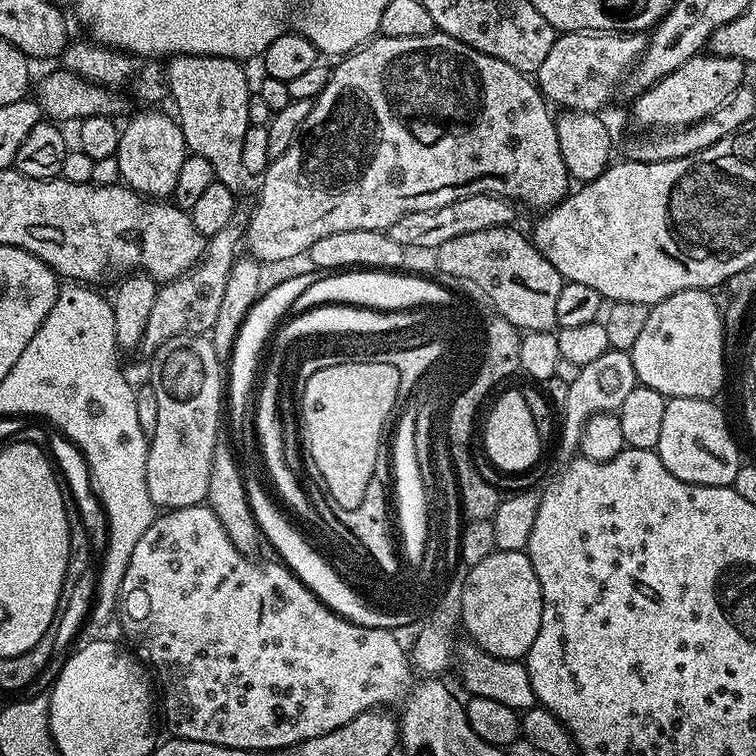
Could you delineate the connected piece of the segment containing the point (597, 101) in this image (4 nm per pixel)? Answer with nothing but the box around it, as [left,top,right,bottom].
[536,32,647,112]

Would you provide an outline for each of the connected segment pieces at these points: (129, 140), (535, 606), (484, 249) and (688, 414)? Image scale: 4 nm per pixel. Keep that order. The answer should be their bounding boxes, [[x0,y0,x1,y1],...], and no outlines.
[[116,110,190,198],[460,550,542,661],[435,226,566,332],[654,396,742,488]]

